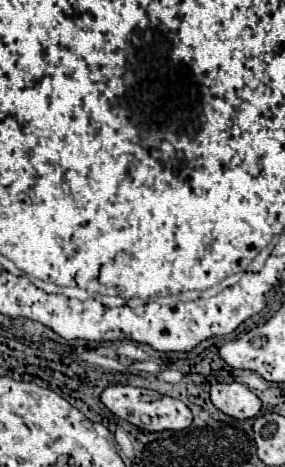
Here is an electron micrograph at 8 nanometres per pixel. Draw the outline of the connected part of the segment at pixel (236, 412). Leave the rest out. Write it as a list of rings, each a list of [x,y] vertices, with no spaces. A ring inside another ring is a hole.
[[[215,383],[211,387],[211,403],[235,419],[251,419],[259,413],[259,397],[241,383]]]

